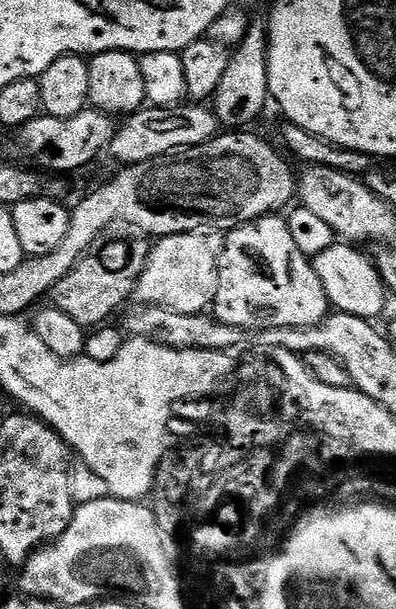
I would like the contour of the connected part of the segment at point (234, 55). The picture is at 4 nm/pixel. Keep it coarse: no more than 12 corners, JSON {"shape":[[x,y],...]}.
{"shape":[[252,23],[213,97],[227,130],[269,104],[267,34]]}

